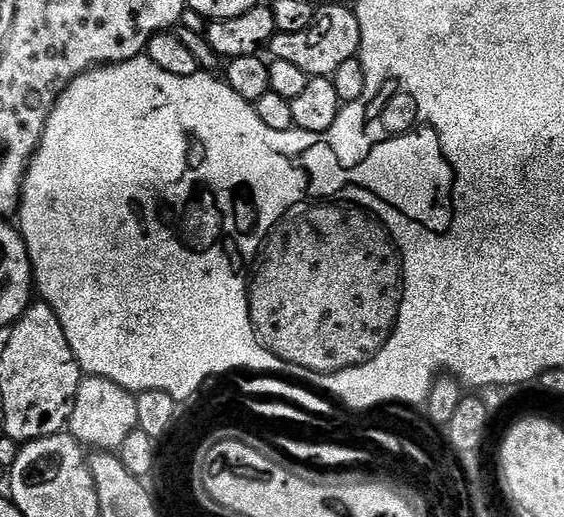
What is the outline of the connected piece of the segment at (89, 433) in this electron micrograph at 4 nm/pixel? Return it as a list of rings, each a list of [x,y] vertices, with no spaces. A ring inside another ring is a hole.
[[[85,376],[78,387],[66,429],[89,450],[119,451],[122,443],[126,443],[126,437],[136,429],[137,423],[138,403],[133,394],[110,379]]]

